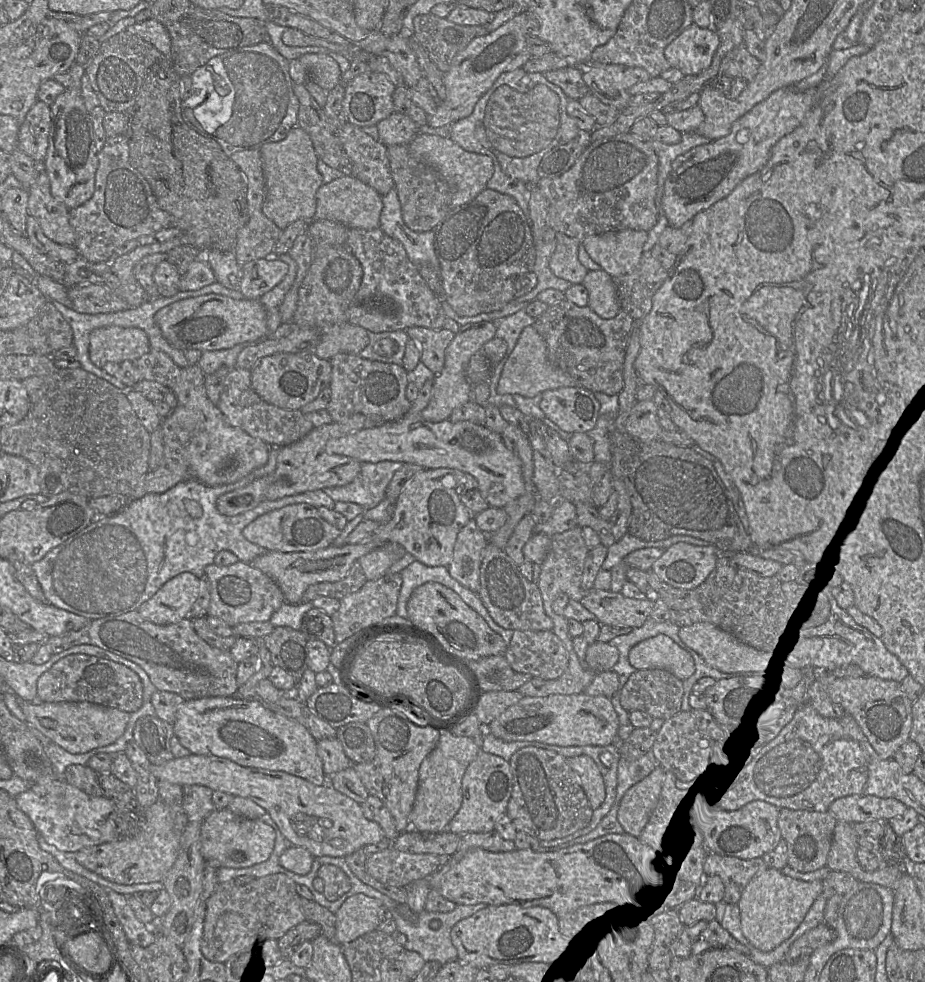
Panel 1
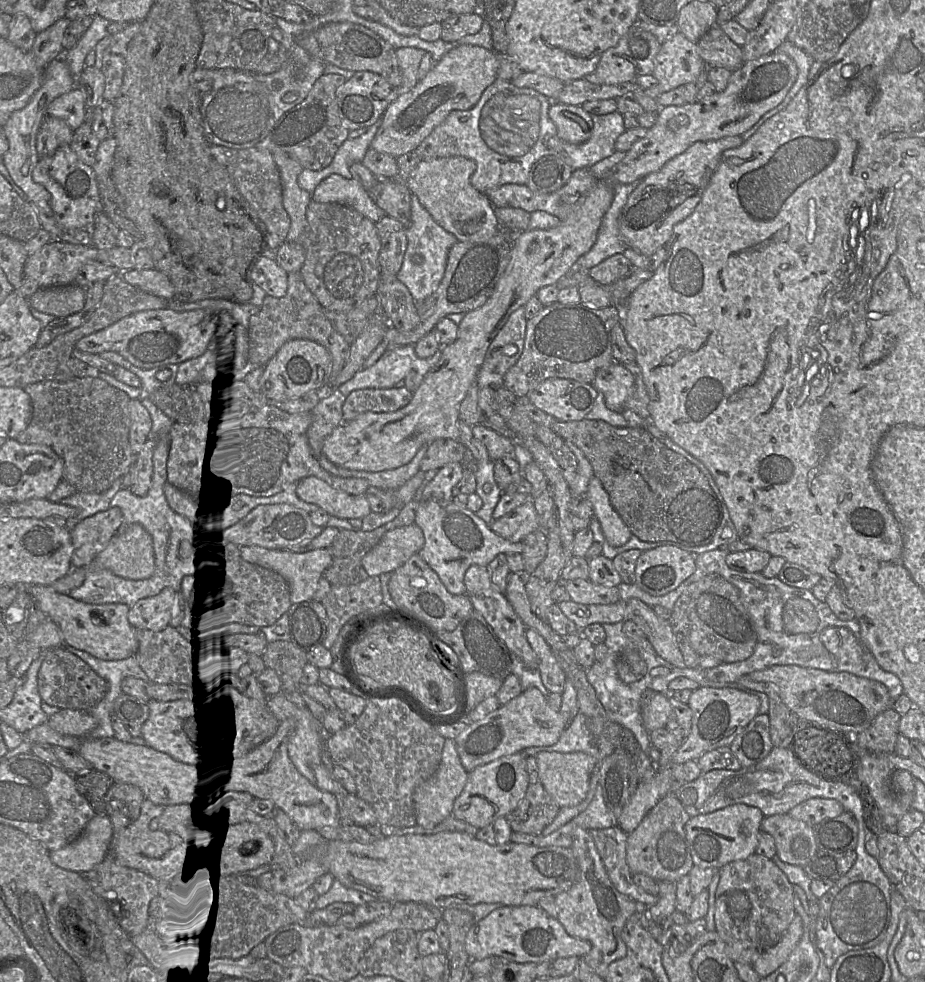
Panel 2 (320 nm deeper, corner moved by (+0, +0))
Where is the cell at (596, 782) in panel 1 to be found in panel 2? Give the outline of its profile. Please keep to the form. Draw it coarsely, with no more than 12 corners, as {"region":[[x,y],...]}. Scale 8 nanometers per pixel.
{"region":[[539,752],[542,786],[560,808],[585,799],[599,765],[583,752]]}

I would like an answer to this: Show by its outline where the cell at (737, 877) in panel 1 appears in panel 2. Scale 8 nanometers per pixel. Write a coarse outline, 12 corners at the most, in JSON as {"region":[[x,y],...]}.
{"region":[[754,853],[719,870],[714,923],[752,965],[796,915],[793,885]]}

